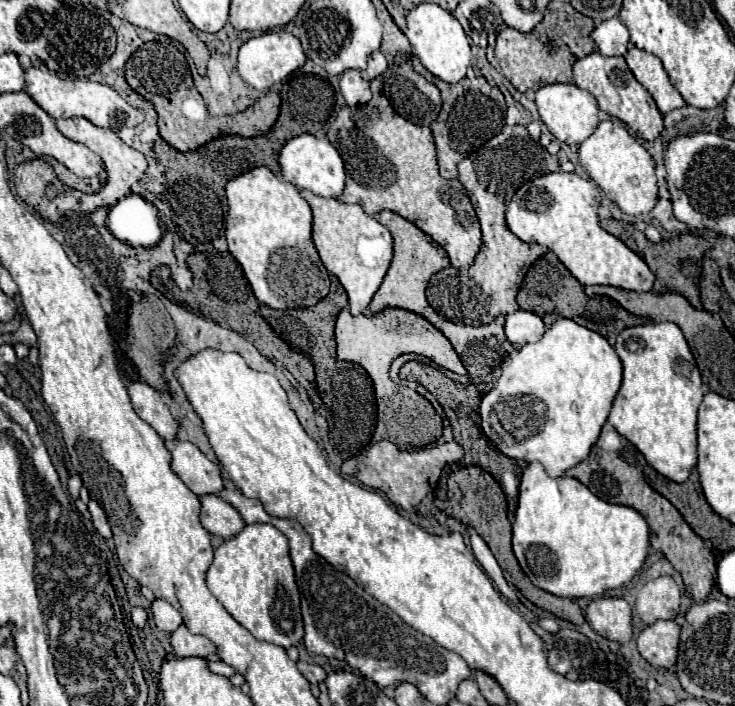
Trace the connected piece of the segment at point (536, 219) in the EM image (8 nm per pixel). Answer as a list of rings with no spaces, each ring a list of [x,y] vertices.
[[[552,172],[528,181],[516,190],[506,210],[506,224],[520,240],[534,240],[548,246],[582,286],[608,285],[634,292],[652,290],[654,274],[638,254],[600,228],[596,214],[598,206],[600,190],[592,180],[582,178],[576,172]]]

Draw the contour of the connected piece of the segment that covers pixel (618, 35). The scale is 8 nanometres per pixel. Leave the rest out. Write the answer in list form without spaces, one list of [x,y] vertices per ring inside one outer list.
[[[618,16],[608,18],[594,26],[590,38],[598,46],[602,56],[622,56],[628,50],[628,28],[620,22]]]

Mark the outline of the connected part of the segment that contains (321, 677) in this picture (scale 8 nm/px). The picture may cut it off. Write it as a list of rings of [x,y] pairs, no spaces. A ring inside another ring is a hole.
[[[298,662],[298,668],[300,672],[304,674],[304,678],[310,682],[310,684],[320,684],[326,680],[326,670],[322,666],[316,666],[316,664],[306,664],[306,662]]]

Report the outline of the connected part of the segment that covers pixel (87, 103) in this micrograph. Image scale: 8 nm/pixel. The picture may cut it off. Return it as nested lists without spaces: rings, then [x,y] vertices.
[[[26,68],[24,74],[26,74],[26,92],[52,118],[84,116],[92,124],[110,128],[114,132],[122,126],[136,126],[144,120],[144,114],[140,110],[134,110],[116,90],[112,90],[106,84],[90,82],[90,80],[64,80],[58,78],[54,72],[40,70],[40,68]]]

